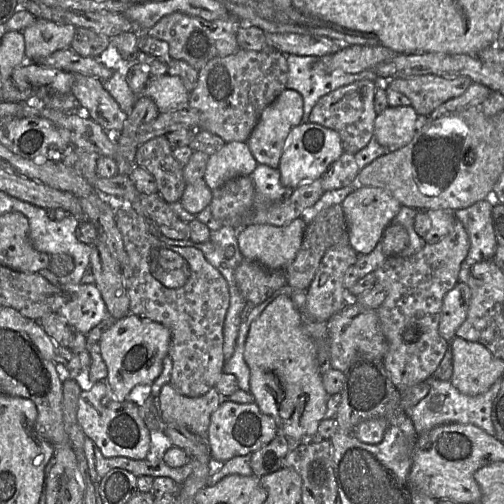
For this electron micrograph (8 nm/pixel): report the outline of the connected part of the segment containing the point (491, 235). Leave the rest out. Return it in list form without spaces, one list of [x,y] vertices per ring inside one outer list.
[[[488,198],[454,211],[455,218],[462,223],[469,237],[469,250],[465,258],[467,264],[491,259],[494,256],[498,242],[492,222],[493,204],[494,200]]]

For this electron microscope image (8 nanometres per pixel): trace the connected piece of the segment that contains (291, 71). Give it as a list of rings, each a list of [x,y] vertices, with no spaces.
[[[287,54],[288,80],[286,89],[292,89],[303,98],[302,122],[309,121],[311,110],[317,101],[330,92],[361,80],[381,83],[372,69],[349,74],[342,70],[329,71],[327,56],[299,56]]]

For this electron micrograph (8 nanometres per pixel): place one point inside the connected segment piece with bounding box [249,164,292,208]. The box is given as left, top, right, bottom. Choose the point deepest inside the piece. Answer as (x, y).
(268, 187)

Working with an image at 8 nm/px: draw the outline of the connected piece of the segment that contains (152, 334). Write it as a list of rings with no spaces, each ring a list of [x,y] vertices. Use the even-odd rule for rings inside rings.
[[[134,314],[116,320],[103,333],[99,353],[107,366],[106,382],[117,401],[126,401],[133,388],[150,385],[160,376],[163,360],[169,355],[171,333],[164,325]]]

